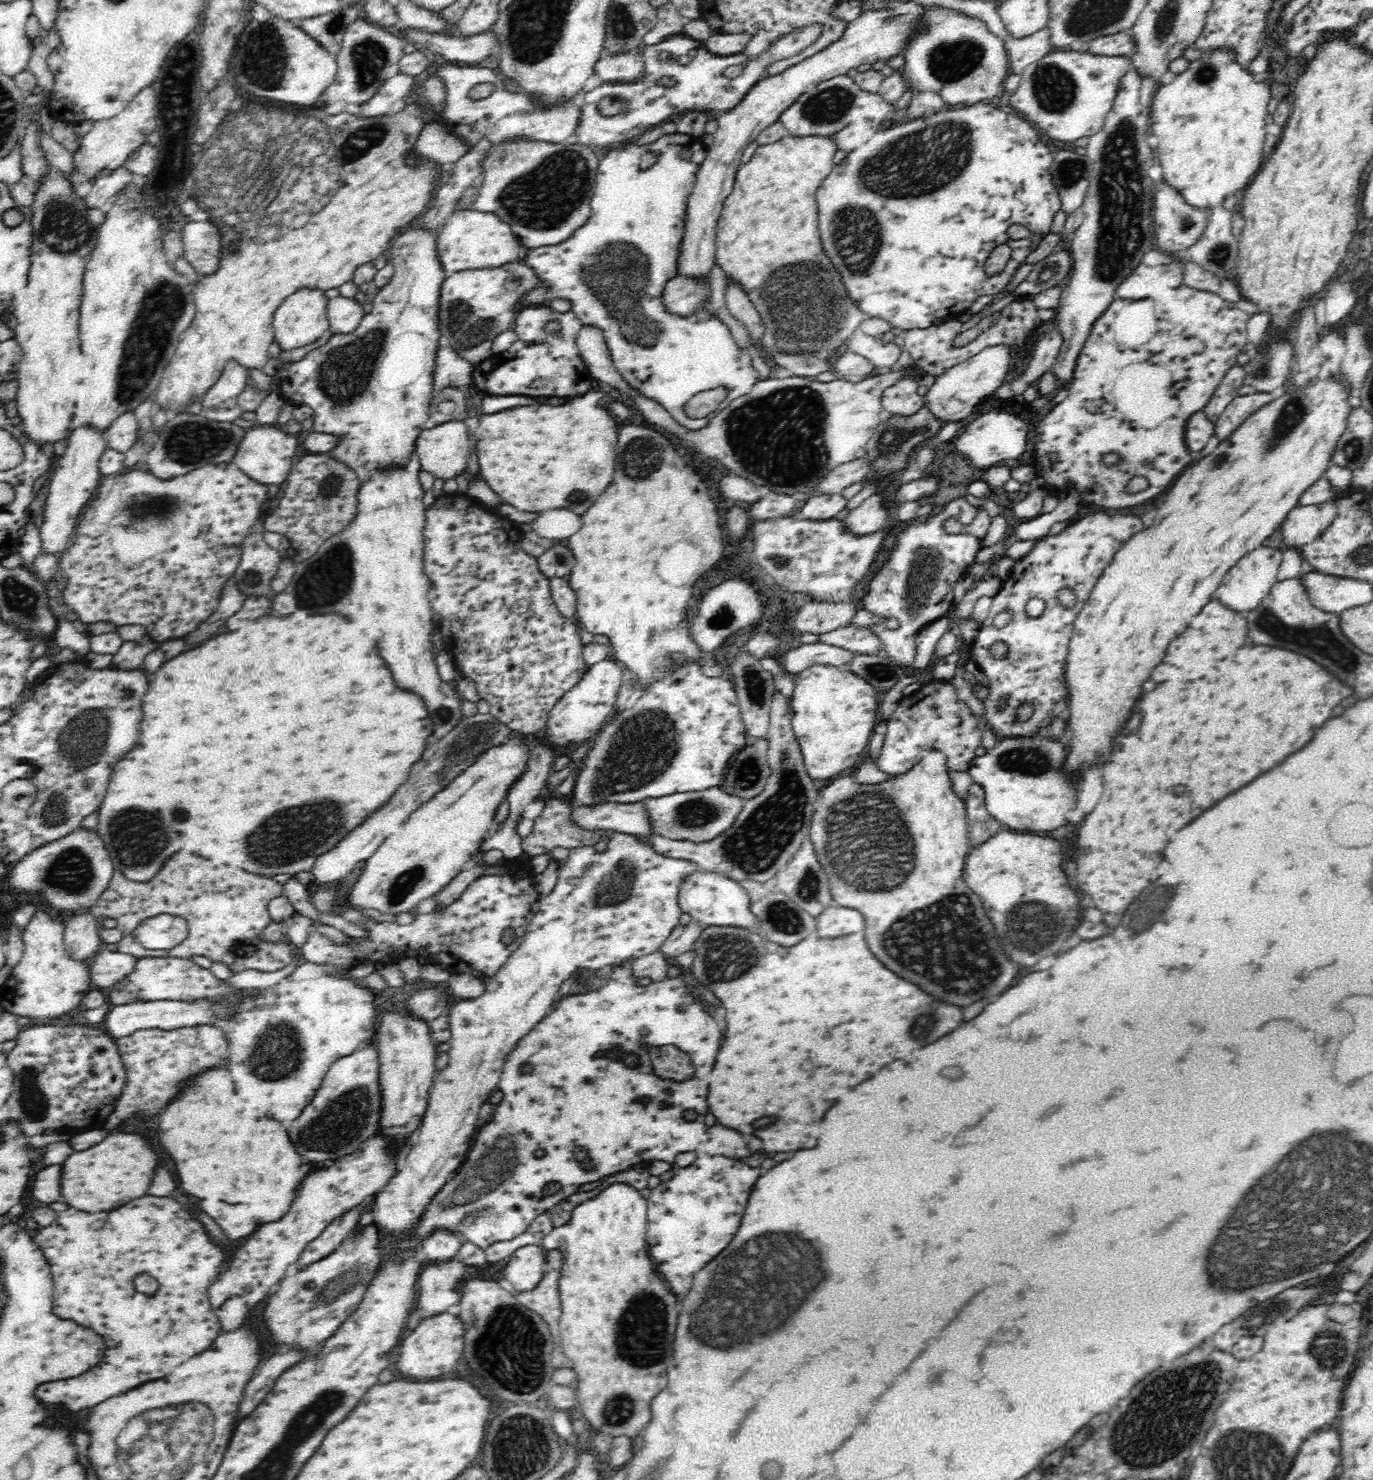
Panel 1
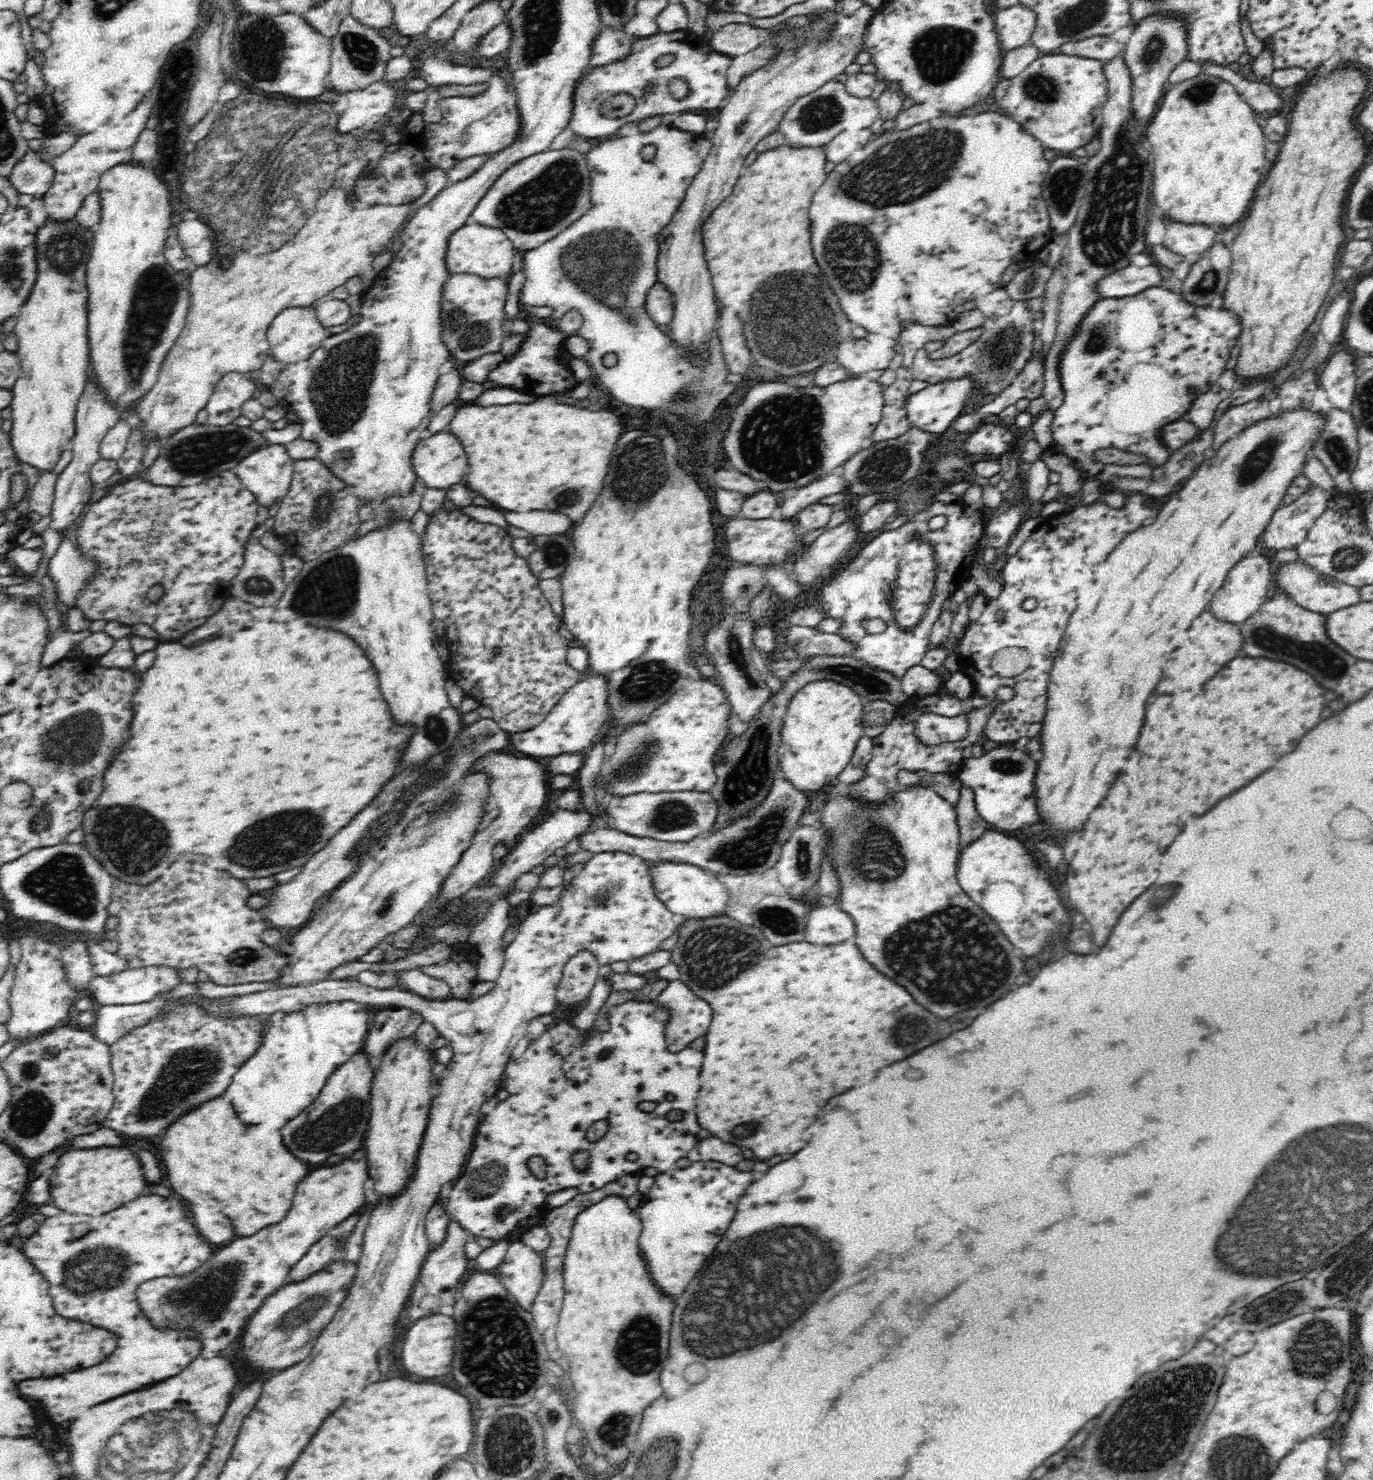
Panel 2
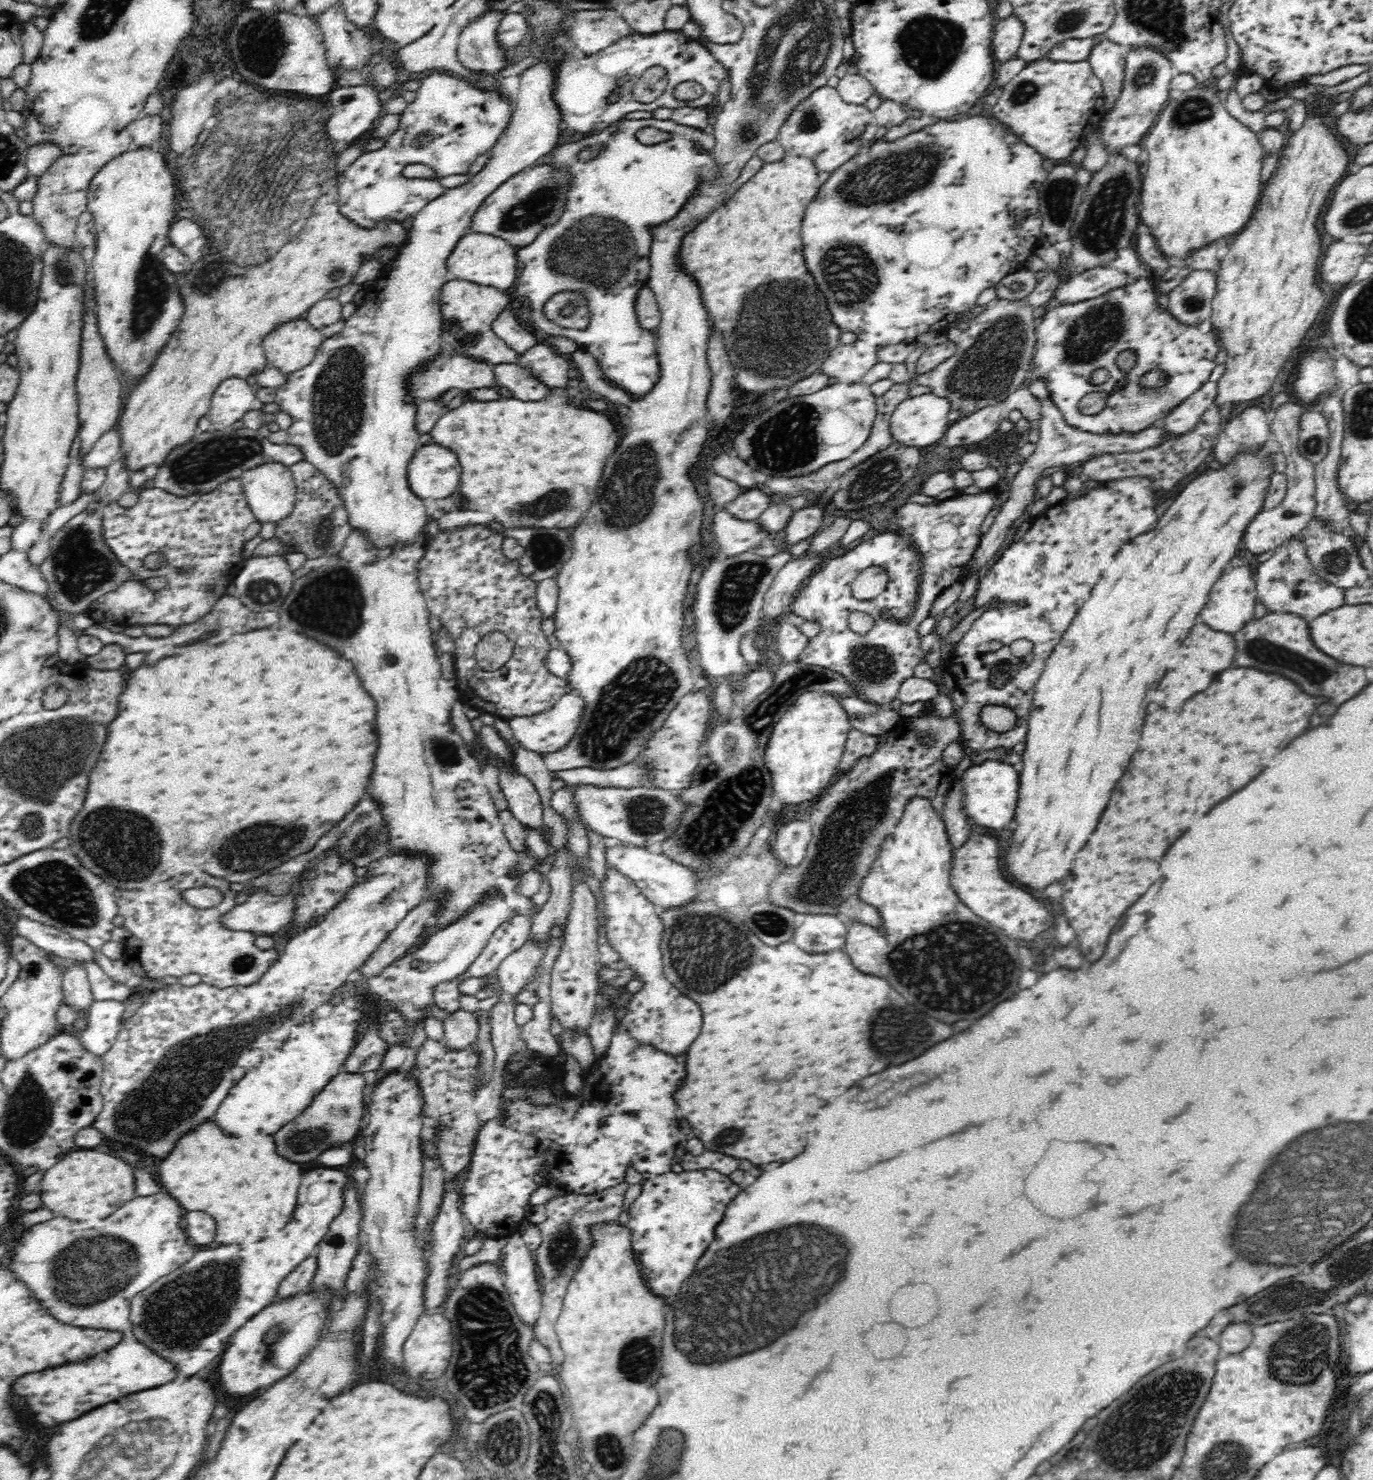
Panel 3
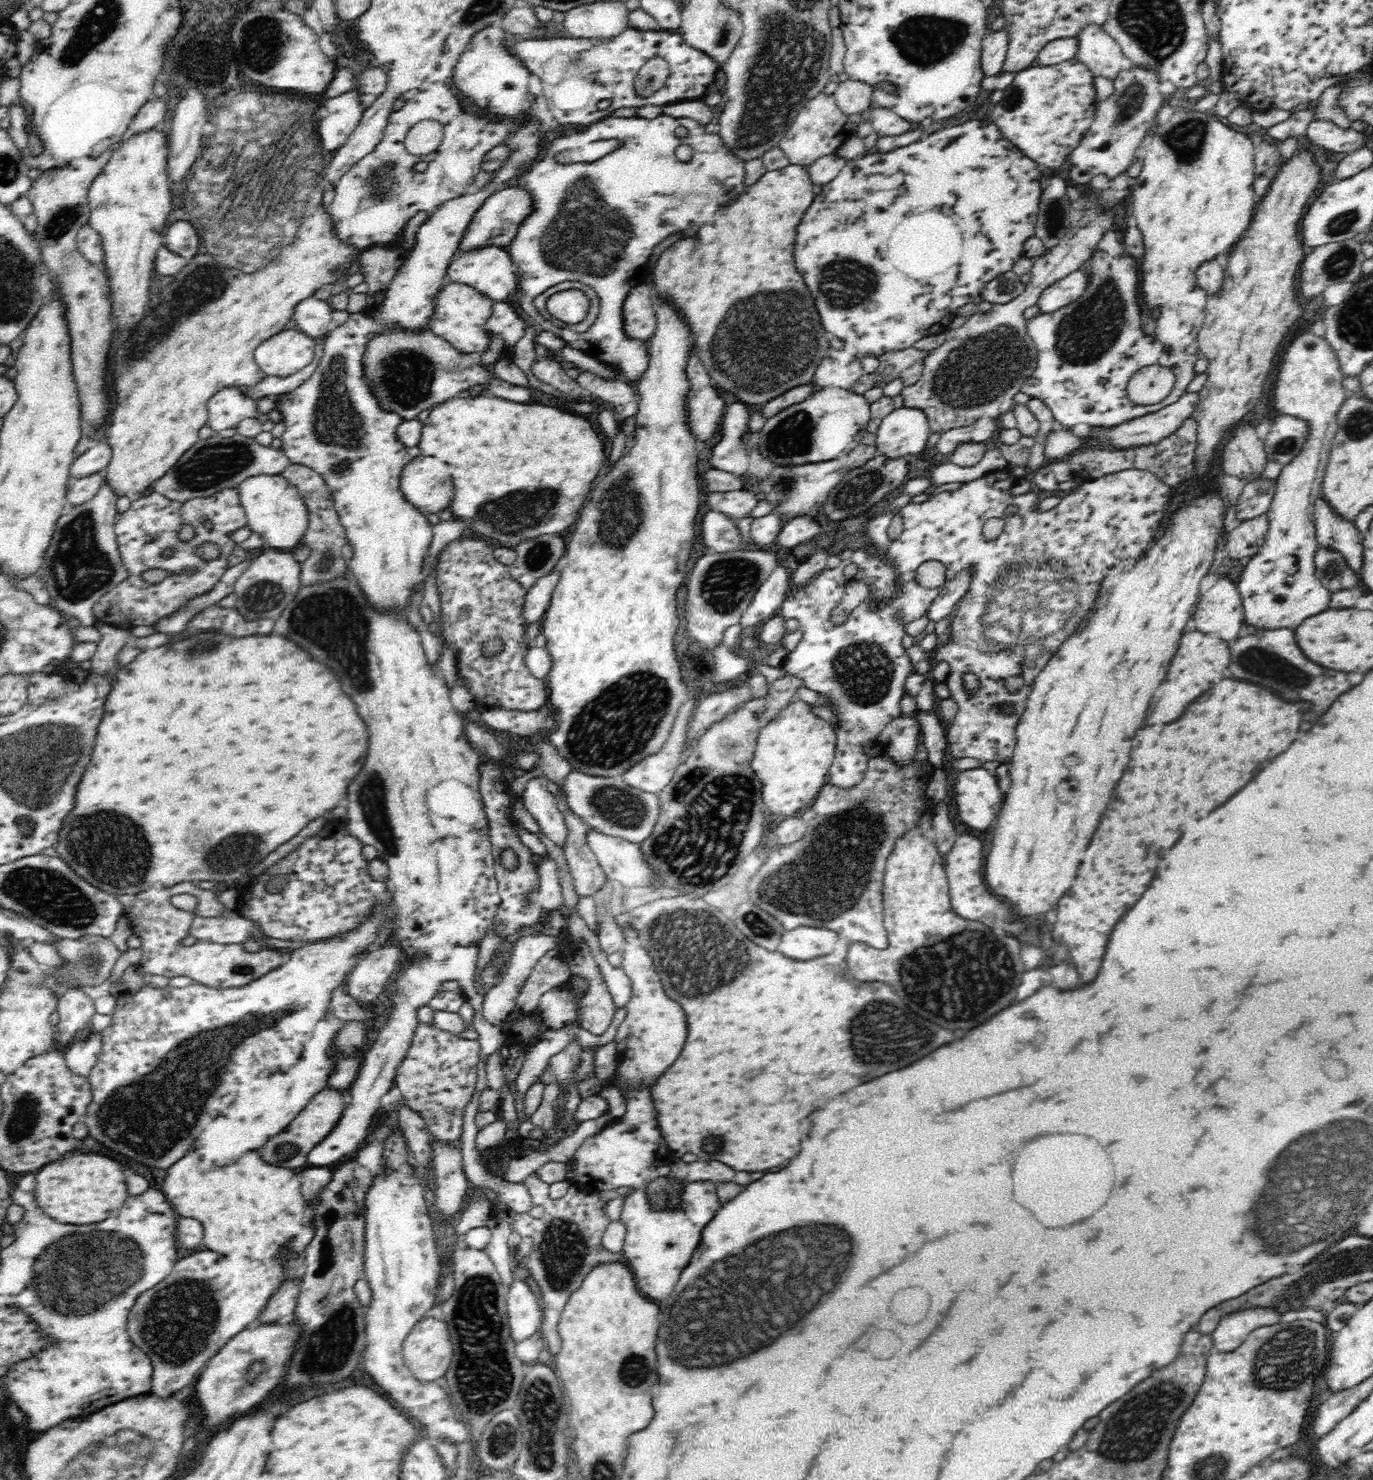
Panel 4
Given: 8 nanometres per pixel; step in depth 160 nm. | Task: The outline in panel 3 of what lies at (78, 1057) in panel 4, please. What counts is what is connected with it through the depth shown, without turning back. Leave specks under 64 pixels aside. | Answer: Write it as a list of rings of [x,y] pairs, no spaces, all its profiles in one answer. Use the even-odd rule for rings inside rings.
[[[115,1000],[94,1001],[87,1011],[87,1026],[81,1032],[82,1045],[92,1053],[103,1055],[122,1030],[124,1003]]]

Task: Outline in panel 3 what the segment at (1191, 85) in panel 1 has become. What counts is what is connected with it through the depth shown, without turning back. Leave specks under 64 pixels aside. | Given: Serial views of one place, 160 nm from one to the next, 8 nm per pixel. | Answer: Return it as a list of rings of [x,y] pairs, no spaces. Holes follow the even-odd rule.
[[[1199,84],[1190,90],[1183,92],[1173,92],[1165,107],[1159,112],[1157,120],[1151,126],[1150,130],[1141,138],[1140,148],[1147,150],[1148,156],[1148,178],[1144,178],[1144,194],[1142,194],[1142,208],[1140,208],[1140,216],[1142,216],[1142,222],[1148,224],[1152,230],[1151,234],[1154,235],[1158,247],[1168,255],[1175,259],[1175,262],[1181,262],[1182,258],[1189,255],[1190,251],[1193,251],[1196,247],[1209,243],[1212,241],[1220,241],[1225,239],[1225,244],[1228,241],[1228,236],[1240,232],[1241,228],[1250,220],[1258,199],[1262,192],[1262,161],[1266,156],[1264,147],[1259,139],[1259,133],[1254,132],[1248,126],[1238,121],[1238,118],[1232,116],[1230,111],[1226,109],[1224,102],[1220,100],[1220,94],[1218,94],[1215,85]]]

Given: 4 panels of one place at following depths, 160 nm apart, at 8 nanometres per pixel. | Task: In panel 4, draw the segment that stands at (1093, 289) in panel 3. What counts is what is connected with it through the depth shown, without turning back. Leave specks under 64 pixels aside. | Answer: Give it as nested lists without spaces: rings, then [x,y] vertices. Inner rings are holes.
[[[1088,268],[1076,270],[1062,280],[1058,280],[1041,294],[1037,302],[1039,312],[1051,313],[1072,304],[1076,298],[1086,292],[1086,286],[1090,280],[1092,280],[1092,275]]]

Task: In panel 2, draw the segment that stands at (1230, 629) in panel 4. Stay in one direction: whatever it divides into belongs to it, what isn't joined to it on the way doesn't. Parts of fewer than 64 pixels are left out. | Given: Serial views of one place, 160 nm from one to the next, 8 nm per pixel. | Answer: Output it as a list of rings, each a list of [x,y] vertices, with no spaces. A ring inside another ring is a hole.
[[[1264,554],[1244,557],[1232,567],[1232,570],[1229,570],[1222,590],[1218,590],[1218,594],[1214,596],[1214,602],[1210,604],[1210,610],[1214,614],[1218,614],[1218,618],[1222,618],[1222,620],[1244,622],[1264,604],[1264,598],[1268,594],[1268,586],[1270,586],[1270,581],[1273,578],[1275,567],[1276,564],[1272,563],[1272,560]]]

